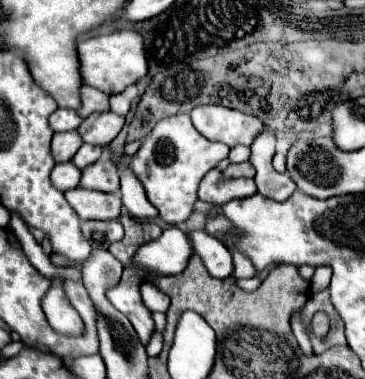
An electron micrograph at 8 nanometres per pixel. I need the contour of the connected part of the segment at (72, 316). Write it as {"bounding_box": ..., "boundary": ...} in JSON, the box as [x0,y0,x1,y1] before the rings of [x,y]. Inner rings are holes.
{"bounding_box":[42,279,84,337],"boundary":[[[52,279],[52,287],[48,289],[46,297],[42,299],[42,309],[46,313],[46,319],[50,327],[68,337],[84,335],[84,321],[80,319],[78,311],[70,305],[62,285],[66,279]]]}

